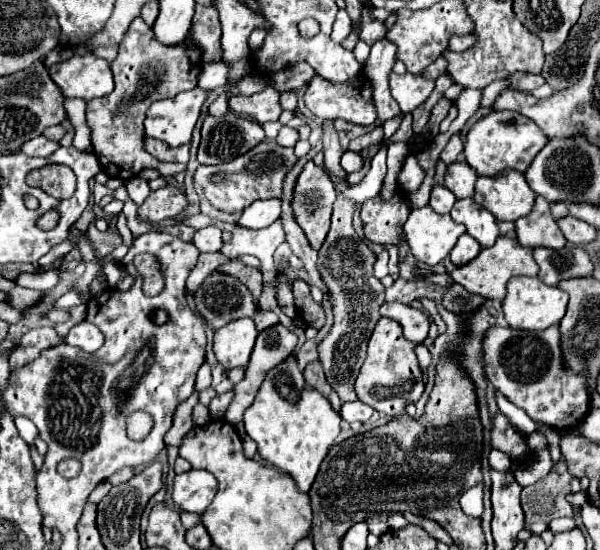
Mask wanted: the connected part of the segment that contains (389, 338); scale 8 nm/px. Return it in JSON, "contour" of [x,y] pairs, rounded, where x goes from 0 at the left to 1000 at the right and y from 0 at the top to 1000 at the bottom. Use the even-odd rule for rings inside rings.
{"contour":[[[635,578],[615,615],[615,640],[592,695],[595,724],[628,749],[665,756],[675,749],[682,731],[695,731],[702,724],[705,705],[708,698],[702,691],[702,669],[685,622],[668,607],[668,593],[662,593],[662,585]]]}

